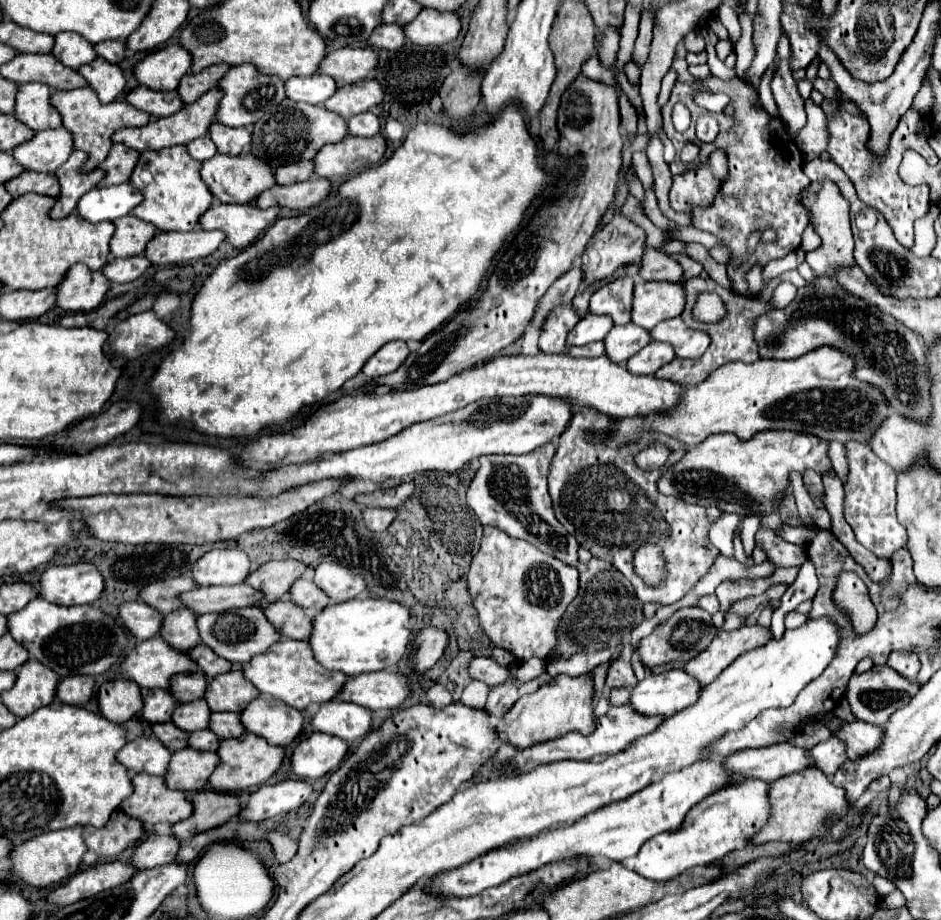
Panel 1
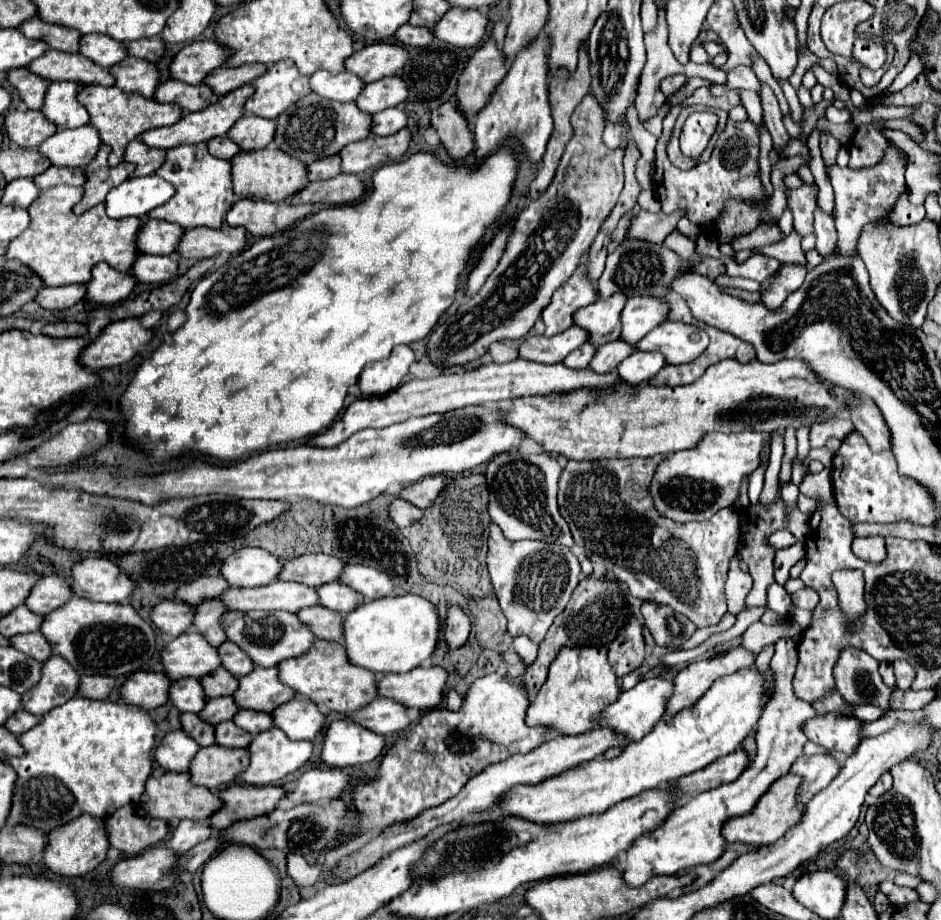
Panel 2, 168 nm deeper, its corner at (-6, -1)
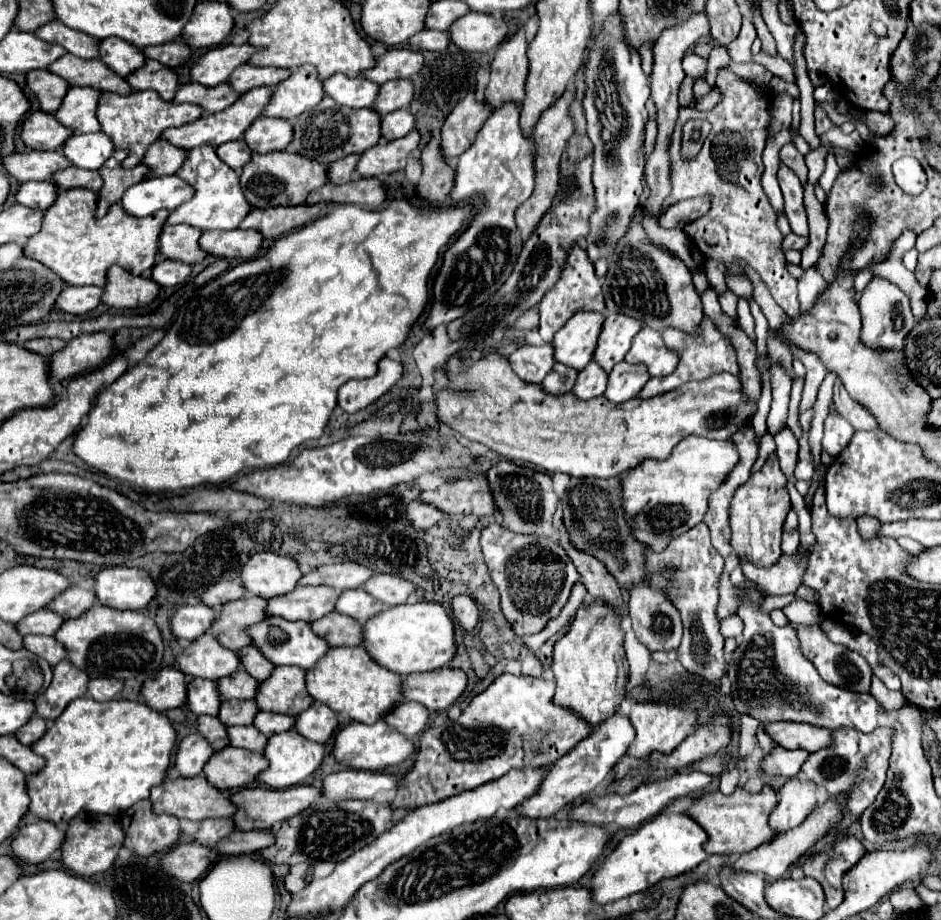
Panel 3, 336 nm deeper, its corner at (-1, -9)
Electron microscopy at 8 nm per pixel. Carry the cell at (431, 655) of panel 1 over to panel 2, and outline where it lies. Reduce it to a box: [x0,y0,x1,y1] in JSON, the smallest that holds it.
[445,606,471,650]

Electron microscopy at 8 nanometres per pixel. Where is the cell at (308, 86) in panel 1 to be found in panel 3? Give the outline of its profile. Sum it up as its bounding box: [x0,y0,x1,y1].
[322,74,378,108]

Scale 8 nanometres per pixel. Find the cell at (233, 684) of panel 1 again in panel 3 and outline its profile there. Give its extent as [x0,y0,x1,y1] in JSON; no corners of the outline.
[254,666,312,716]

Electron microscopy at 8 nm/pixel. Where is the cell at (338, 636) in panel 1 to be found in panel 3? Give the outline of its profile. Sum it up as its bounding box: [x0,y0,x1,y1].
[362,602,454,676]

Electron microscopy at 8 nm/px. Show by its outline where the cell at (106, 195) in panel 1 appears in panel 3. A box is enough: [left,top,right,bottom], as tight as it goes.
[120,176,190,216]

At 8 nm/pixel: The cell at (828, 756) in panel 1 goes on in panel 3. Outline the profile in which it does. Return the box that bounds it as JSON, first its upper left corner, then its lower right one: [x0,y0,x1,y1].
[770,778,818,834]

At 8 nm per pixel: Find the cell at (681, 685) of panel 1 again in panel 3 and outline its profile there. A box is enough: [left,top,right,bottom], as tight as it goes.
[516,714,636,818]

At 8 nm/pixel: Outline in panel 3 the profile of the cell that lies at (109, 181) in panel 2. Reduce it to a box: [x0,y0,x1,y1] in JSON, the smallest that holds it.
[94,150,149,218]

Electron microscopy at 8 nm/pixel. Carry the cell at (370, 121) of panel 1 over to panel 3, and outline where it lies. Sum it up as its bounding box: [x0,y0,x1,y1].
[382,110,414,140]

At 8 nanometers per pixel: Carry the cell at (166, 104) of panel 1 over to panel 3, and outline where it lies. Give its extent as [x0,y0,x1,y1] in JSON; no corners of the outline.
[174,82,240,112]

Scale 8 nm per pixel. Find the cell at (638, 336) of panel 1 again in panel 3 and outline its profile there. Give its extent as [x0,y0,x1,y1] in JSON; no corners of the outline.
[572,362,608,400]

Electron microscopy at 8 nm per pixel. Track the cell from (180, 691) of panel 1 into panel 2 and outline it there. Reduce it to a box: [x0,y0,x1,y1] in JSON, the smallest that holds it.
[201,668,239,698]

